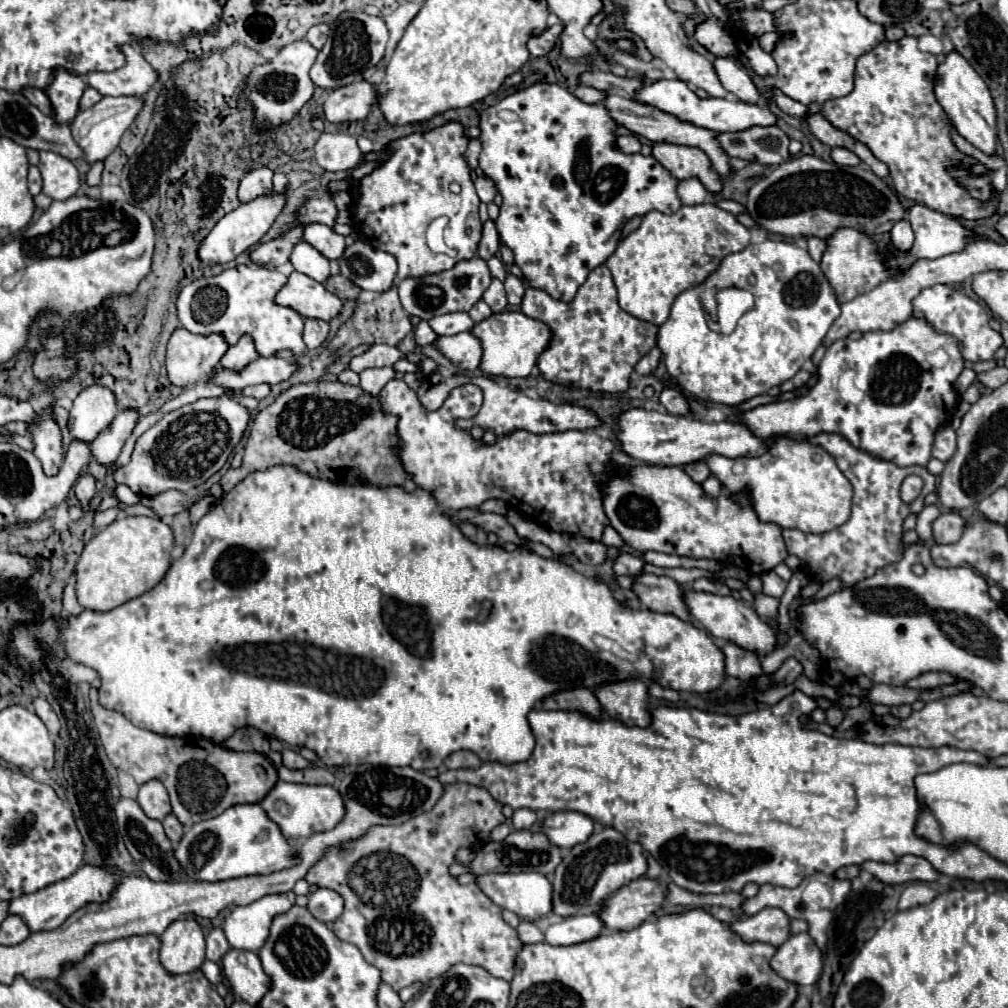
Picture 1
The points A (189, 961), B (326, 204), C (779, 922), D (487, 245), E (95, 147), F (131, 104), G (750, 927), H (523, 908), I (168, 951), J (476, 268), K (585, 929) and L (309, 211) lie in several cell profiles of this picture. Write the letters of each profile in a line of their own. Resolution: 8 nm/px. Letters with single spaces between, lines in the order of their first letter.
A I
B L
C G
D
E F
H
J
K

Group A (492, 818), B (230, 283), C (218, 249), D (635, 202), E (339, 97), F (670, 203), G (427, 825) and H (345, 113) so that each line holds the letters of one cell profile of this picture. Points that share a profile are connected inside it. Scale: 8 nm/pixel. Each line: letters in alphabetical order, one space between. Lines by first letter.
A G
B
C
D F
E H

